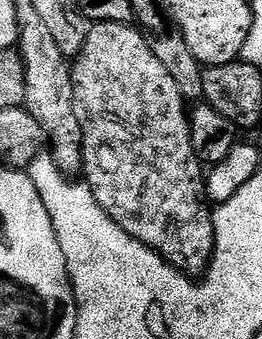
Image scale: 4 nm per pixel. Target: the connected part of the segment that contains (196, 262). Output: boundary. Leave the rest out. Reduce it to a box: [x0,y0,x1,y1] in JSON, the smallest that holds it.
[72,21,214,275]

